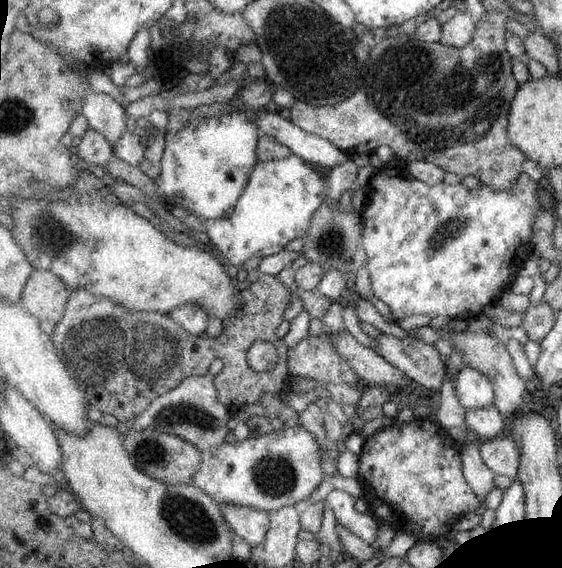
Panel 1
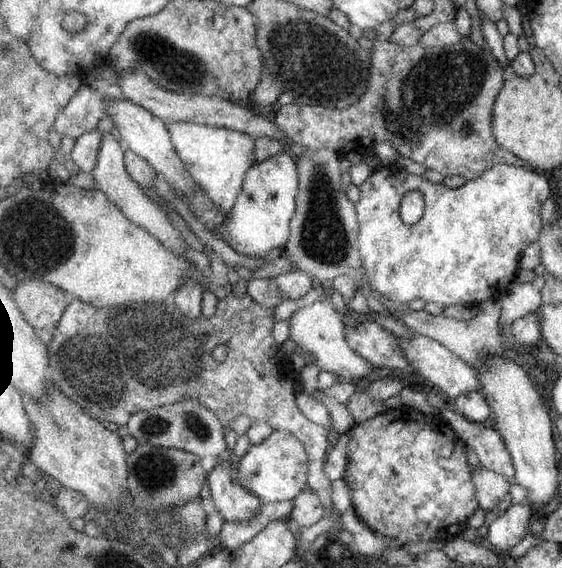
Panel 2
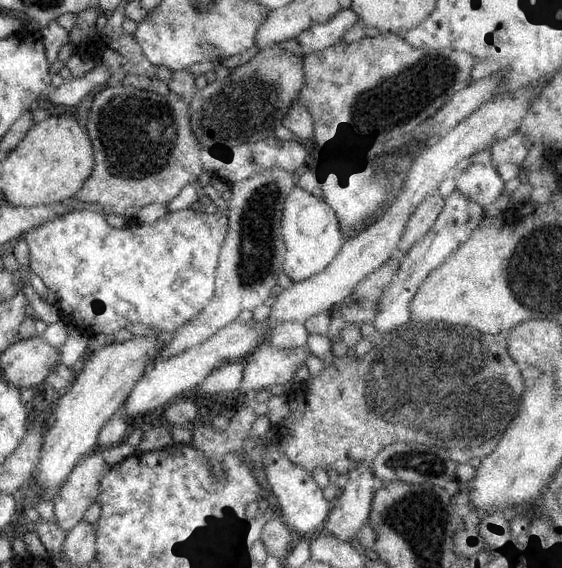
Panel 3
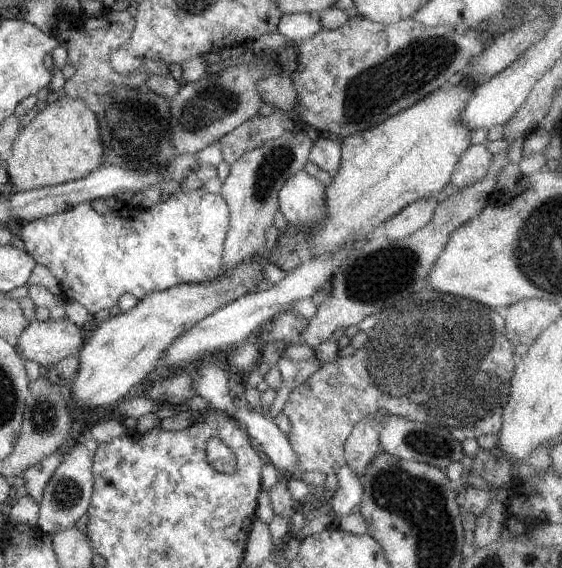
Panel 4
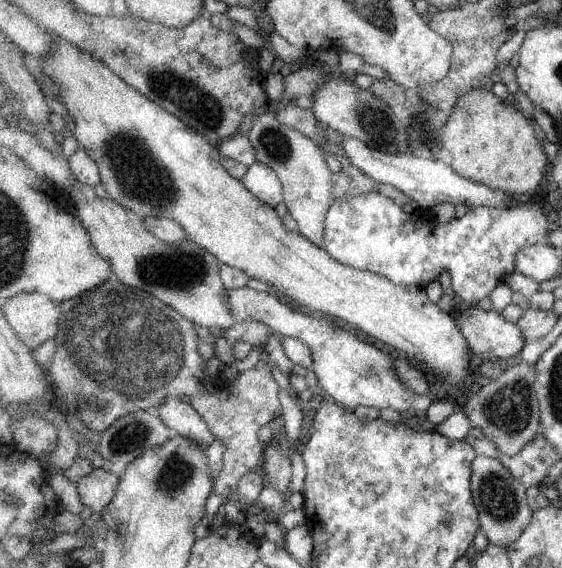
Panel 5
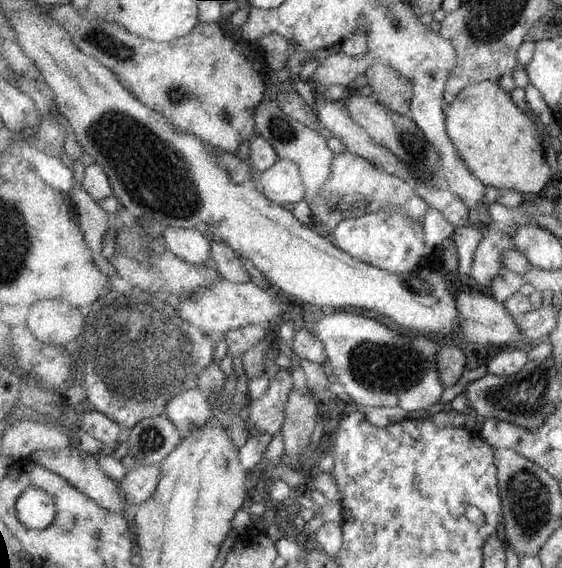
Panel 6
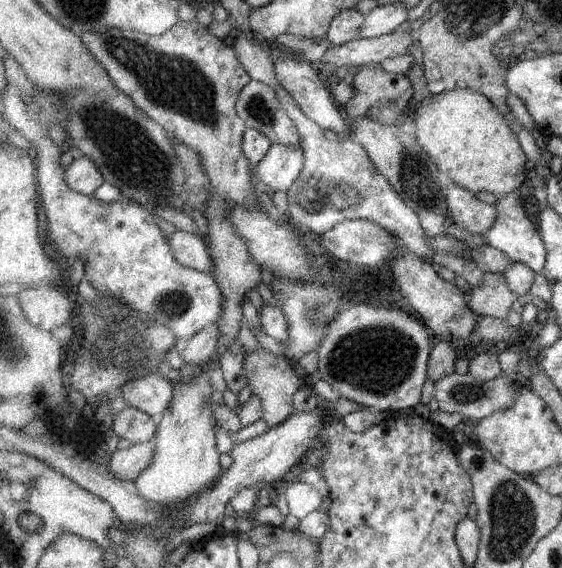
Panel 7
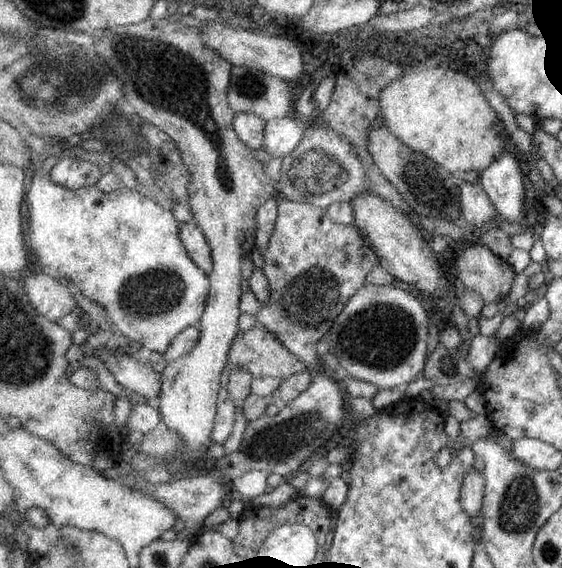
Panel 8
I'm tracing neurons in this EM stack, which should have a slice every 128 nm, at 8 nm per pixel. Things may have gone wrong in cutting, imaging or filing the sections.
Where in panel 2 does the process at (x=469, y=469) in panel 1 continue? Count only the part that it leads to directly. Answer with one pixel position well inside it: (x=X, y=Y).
(x=491, y=488)

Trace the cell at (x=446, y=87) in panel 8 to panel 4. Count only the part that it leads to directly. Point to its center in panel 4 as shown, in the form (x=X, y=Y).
(x=60, y=144)

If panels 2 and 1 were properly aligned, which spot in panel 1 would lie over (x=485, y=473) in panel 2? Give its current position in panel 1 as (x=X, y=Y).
(x=486, y=475)

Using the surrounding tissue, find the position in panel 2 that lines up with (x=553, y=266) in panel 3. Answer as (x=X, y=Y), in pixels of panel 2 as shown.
(x=21, y=229)

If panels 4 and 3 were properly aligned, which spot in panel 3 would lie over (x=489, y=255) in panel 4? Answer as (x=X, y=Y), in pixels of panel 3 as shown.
(x=492, y=273)

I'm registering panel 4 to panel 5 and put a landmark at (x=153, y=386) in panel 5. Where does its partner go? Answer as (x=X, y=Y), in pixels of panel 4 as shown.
(x=408, y=386)

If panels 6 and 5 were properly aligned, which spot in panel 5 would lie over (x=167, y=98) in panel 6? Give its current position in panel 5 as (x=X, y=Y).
(x=155, y=91)

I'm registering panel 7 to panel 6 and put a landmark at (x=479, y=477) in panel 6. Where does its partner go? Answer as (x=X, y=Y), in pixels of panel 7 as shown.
(x=454, y=480)

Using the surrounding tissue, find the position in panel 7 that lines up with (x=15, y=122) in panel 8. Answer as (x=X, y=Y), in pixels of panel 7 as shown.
(x=26, y=126)

